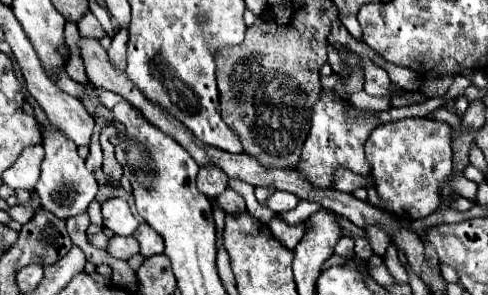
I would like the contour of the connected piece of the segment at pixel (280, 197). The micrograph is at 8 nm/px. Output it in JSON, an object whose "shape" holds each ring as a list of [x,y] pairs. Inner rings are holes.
{"shape":[[[271,194],[267,198],[267,208],[271,208],[275,214],[281,214],[281,212],[287,212],[287,210],[293,210],[297,206],[299,198],[295,194]]]}

